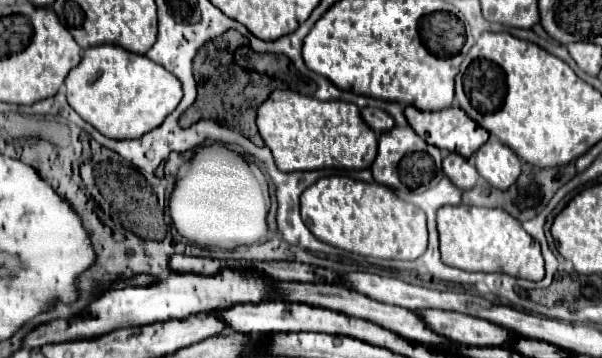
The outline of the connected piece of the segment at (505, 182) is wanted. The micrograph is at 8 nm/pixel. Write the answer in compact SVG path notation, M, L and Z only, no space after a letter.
M491 136L473 154L473 164L475 164L477 172L499 190L509 188L521 174L519 156L509 146L501 144L497 140L497 136Z

